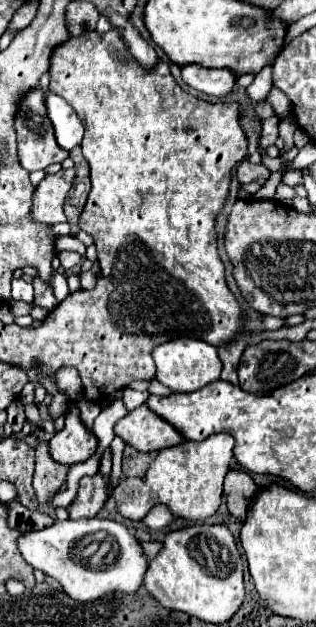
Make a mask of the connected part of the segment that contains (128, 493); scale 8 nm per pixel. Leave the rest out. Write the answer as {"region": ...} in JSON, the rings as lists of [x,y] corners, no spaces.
{"region":[[[214,433],[204,441],[182,441],[170,449],[158,451],[144,477],[126,477],[112,492],[118,513],[132,521],[140,521],[154,505],[168,505],[178,517],[202,521],[212,517],[222,503],[222,481],[230,469],[234,437],[230,433]]]}

